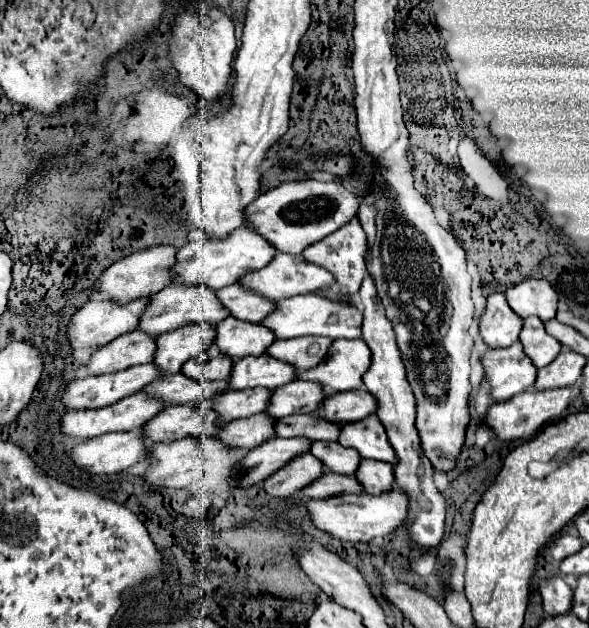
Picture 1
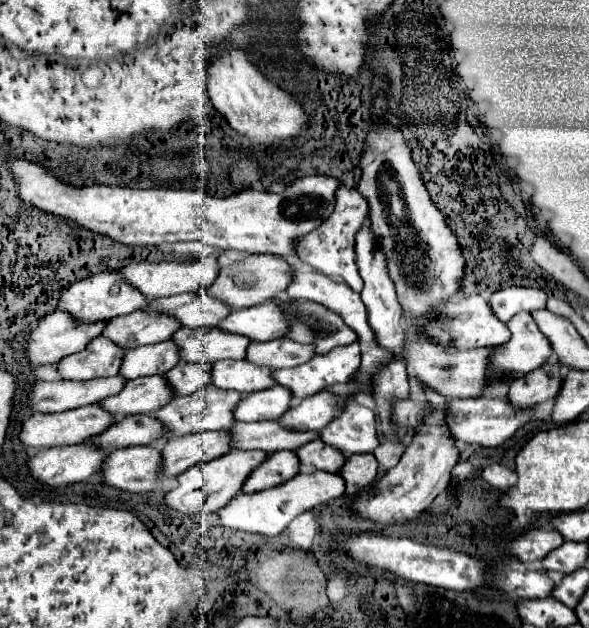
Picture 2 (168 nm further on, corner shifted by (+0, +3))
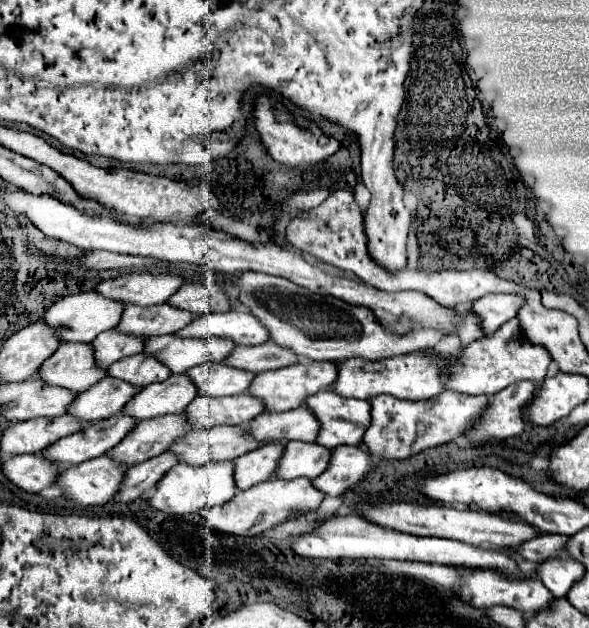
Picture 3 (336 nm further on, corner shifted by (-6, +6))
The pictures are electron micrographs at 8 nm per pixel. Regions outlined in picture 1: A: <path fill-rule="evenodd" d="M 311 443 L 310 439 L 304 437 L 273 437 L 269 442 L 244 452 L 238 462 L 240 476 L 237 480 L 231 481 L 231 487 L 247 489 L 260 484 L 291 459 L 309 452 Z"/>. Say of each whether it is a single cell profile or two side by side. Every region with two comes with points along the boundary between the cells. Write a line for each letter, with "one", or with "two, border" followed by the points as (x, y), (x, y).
A: one

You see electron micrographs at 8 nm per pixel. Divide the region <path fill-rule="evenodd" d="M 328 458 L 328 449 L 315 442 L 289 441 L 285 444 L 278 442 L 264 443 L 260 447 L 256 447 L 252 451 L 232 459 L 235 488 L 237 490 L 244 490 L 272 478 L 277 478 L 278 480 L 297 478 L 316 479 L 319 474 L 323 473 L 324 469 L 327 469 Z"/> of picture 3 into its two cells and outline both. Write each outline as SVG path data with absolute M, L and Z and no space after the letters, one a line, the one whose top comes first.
M289 441L284 444L273 478L278 480L316 479L324 469L327 469L328 458L329 451L322 445L315 442Z
M264 443L260 447L232 459L235 488L244 490L272 479L283 450L283 443Z

